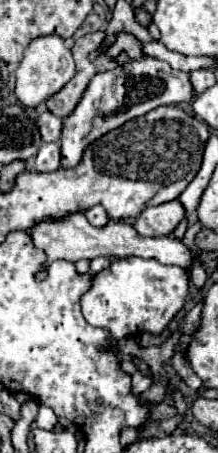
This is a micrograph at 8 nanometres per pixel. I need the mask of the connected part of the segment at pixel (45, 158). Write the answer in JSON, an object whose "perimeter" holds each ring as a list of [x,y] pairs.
{"perimeter":[[[45,143],[37,157],[35,157],[35,165],[37,171],[55,171],[61,167],[61,147],[59,143]]]}

